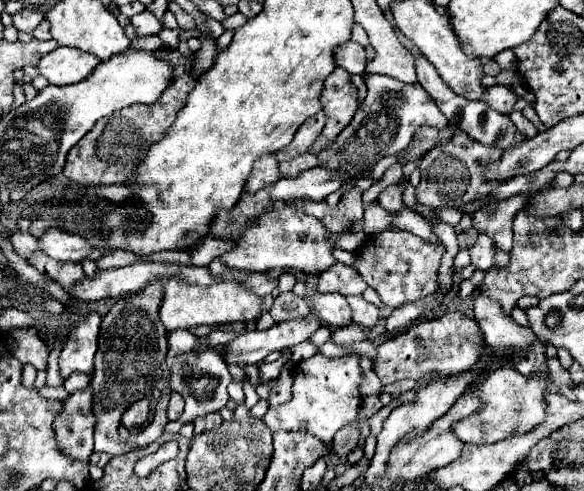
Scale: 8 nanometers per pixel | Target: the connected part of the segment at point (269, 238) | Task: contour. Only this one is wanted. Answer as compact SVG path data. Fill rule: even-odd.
M285 205L281 211L273 209L261 217L261 225L257 229L249 229L237 241L235 249L225 253L221 261L231 269L245 269L245 271L269 271L269 269L299 269L307 275L315 275L327 271L337 263L333 251L337 249L333 235L315 219L293 205Z

